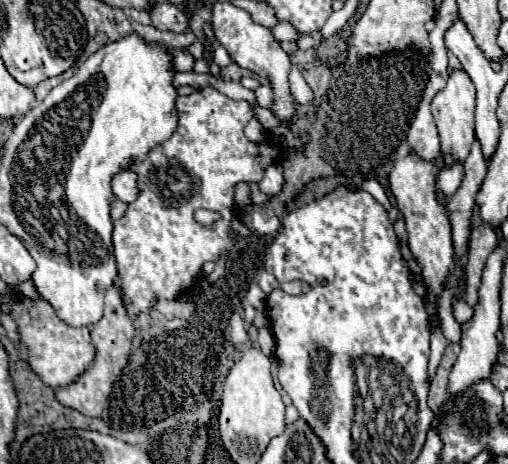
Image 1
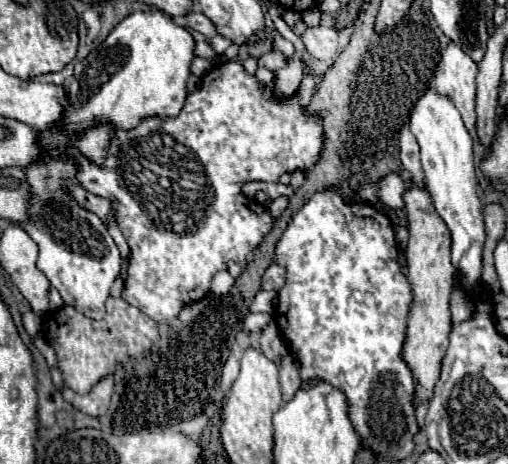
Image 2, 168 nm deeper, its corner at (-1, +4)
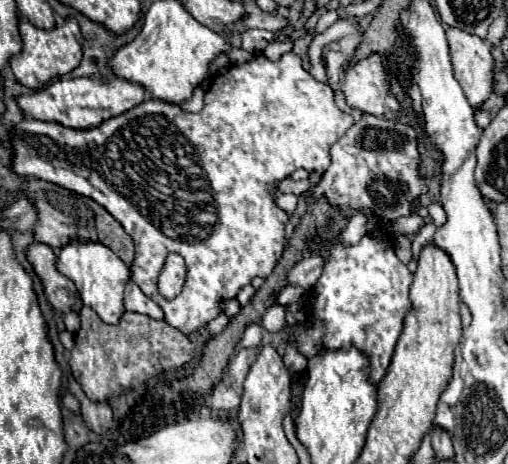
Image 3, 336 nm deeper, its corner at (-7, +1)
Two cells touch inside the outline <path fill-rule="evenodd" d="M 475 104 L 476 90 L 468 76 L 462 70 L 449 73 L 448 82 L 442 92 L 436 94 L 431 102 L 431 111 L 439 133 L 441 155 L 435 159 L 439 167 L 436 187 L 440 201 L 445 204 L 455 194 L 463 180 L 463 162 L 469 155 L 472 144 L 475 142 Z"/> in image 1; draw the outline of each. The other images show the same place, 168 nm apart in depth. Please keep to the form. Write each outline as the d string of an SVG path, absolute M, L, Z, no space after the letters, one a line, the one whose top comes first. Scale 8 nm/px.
M462 70L449 73L448 82L442 92L436 94L431 102L431 111L441 142L441 157L446 167L466 161L472 144L475 142L475 104L476 90L468 76Z
M443 157L435 159L435 163L439 167L436 187L438 190L440 201L445 204L449 202L449 198L455 194L463 180L463 163L457 163L450 167L446 167Z

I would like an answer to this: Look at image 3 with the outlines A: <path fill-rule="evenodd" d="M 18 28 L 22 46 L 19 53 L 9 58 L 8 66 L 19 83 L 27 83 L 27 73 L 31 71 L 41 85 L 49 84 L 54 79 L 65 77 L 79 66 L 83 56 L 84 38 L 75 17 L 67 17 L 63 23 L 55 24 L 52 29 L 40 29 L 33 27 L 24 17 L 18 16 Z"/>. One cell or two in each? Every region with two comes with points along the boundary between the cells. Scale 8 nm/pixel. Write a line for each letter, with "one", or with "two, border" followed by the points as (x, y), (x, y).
A: one

